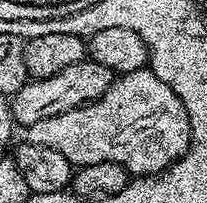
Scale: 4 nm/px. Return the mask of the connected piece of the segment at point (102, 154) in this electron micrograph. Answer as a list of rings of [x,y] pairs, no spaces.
[[[149,67],[115,76],[108,91],[104,91],[100,99],[72,111],[64,111],[64,115],[40,119],[40,123],[25,126],[24,133],[25,140],[60,151],[60,155],[64,155],[64,159],[68,159],[75,167],[107,161],[120,163],[130,174],[140,177],[153,177],[155,173],[162,173],[169,165],[176,163],[190,146],[190,124],[184,103],[178,98],[176,91],[158,78]]]

